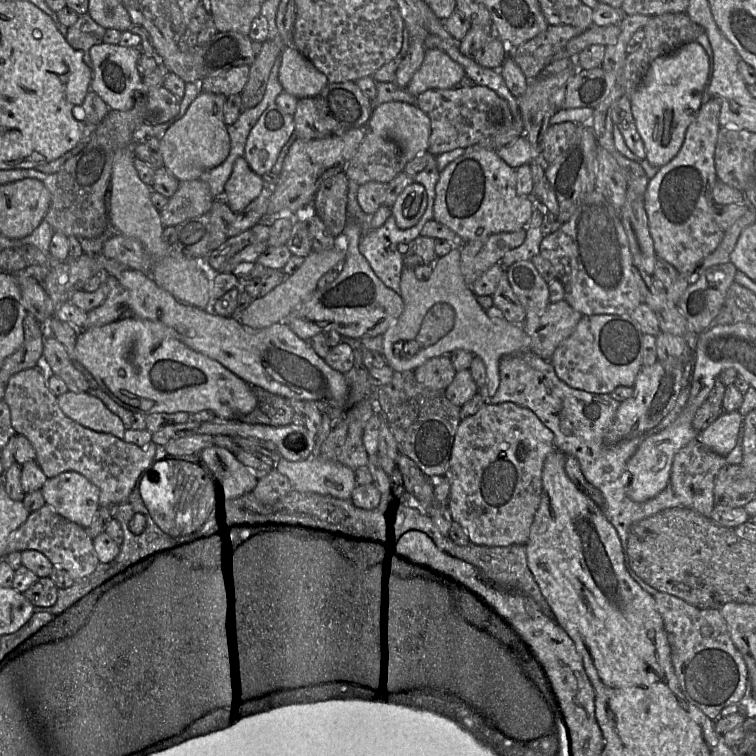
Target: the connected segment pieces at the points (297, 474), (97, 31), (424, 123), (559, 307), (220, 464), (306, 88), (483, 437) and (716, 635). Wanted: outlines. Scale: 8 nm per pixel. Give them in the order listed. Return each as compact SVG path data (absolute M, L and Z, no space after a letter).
M320 456L298 462L281 459L276 463L275 470L290 480L295 491L302 493L350 500L357 486L355 470Z
M86 13L79 16L75 24L68 27L68 34L65 39L69 45L84 52L83 61L93 70L93 63L90 56L90 49L94 45L102 44L106 28L96 23L92 17Z
M396 101L383 103L372 110L368 127L375 134L394 141L404 162L428 151L431 123L417 105Z
M561 300L540 313L526 313L523 328L530 338L529 351L544 360L550 360L555 349L575 329L582 314Z
M212 446L204 449L200 457L222 491L230 495L240 492L242 496L256 488L259 479L227 449Z
M285 47L280 56L279 81L284 92L298 99L314 98L328 85L326 75L296 48Z
M486 400L486 403L474 415L468 416L467 418L461 420L455 435L452 455L444 478L450 485L450 499L448 502L448 508L450 510L452 520L460 524L463 530L468 534L472 543L484 546L526 544L535 513L540 504L543 464L547 455L554 449L554 434L552 431L543 425L533 411L513 402L492 404Z
M657 591L657 593L653 596L653 599L656 605L656 609L661 615L661 618L663 620L664 629L667 634L668 642L670 645L671 660L672 660L674 672L677 677L681 692L686 698L686 700L692 703L693 705L695 705L708 718L710 718L711 720L716 720L717 718L720 717L720 712L724 707L731 705L731 704L738 704L744 697L750 696L749 675L748 675L746 662L743 659L740 651L736 648L735 644L732 641L731 636L728 632L728 627L726 625L726 622L723 616L721 615L720 610L716 608L701 609L693 605L690 605L689 603L686 603L684 600L674 595L664 593L664 592L659 592L659 591Z

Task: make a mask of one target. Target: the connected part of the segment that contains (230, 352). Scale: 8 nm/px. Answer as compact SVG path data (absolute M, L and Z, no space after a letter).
M129 268L115 277L128 290L128 305L135 317L163 324L170 330L170 335L219 362L250 386L260 387L287 400L313 401L321 409L347 411L349 386L344 374L327 365L286 323L263 329L249 328L232 317L224 318L178 301L139 270Z

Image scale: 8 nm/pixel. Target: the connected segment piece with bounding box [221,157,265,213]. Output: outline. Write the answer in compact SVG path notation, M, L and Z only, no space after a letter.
M239 157L233 164L221 198L234 213L239 213L260 195L264 185L262 176L250 168L244 157Z

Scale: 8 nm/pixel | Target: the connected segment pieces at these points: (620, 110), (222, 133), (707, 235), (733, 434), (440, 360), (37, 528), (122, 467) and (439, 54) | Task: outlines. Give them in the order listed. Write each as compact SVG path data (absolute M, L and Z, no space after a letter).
M623 95L614 104L612 108L612 122L622 133L627 147L640 160L646 159L645 146L636 127L629 97Z
M201 92L190 104L186 113L175 121L160 138L160 151L163 157L164 167L179 181L200 179L200 176L222 164L230 151L230 137L227 125L224 123L224 105L227 97L223 94Z
M714 98L701 106L686 131L679 153L650 179L644 195L656 256L673 265L679 273L692 269L711 254L724 235L714 220L712 199L712 190L718 181L714 155L721 128L720 109L719 101Z
M739 411L723 413L703 431L698 440L711 451L725 457L735 447L743 417Z
M450 355L433 357L414 370L416 380L431 390L444 391L453 381L455 374Z
M47 504L39 510L31 512L26 521L11 534L5 554L25 550L36 550L43 553L54 568L67 571L74 580L88 576L100 563L94 549L93 538L87 530L65 519Z
M39 367L21 370L9 378L3 400L10 409L12 429L30 441L36 451L35 461L47 478L75 471L99 488L101 507L124 502L164 446L150 443L139 447L111 434L83 427L62 412L57 397L47 385L47 379L48 371L41 371Z
M427 49L420 68L412 76L407 91L417 97L429 89L450 89L465 77L464 68L440 49Z

